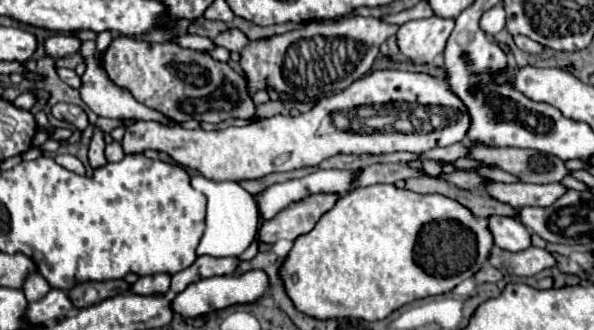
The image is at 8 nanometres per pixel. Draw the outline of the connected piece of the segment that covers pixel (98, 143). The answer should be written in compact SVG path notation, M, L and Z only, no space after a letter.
M93 126L93 138L91 138L91 144L89 144L89 162L93 168L99 168L101 164L105 164L105 156L103 156L103 150L105 150L105 140L103 140L105 132L97 126Z

